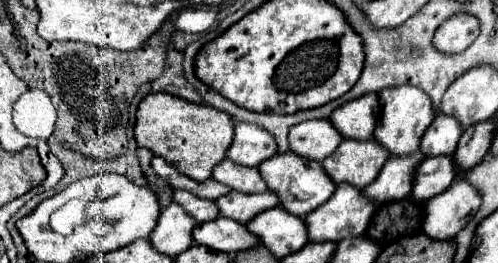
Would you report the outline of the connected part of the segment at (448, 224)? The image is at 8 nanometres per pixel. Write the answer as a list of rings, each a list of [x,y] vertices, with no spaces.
[[[457,178],[445,192],[425,202],[421,232],[439,242],[455,238],[473,212],[477,212],[479,202],[479,194],[469,186],[467,178]]]

